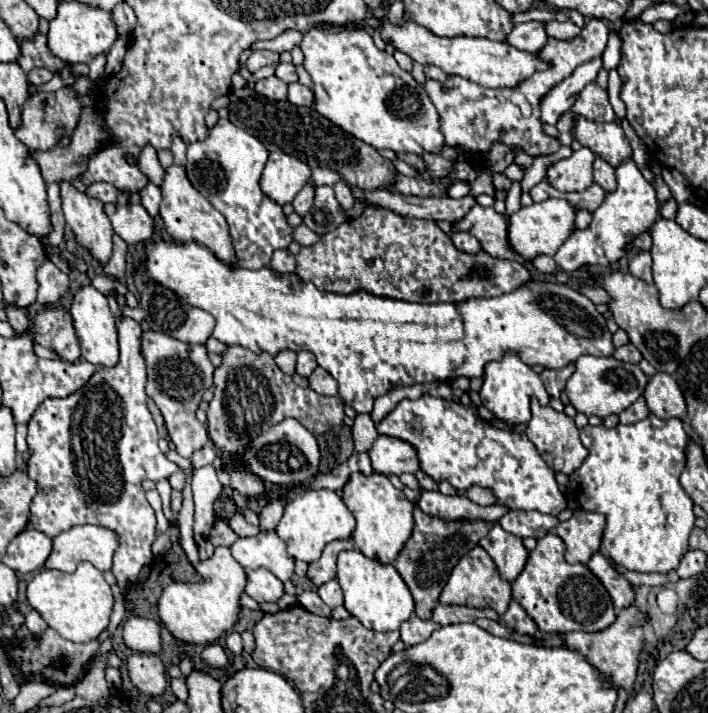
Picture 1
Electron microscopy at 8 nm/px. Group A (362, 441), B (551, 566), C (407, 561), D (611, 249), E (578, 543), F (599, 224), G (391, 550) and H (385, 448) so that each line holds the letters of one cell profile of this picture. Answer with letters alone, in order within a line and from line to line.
A
B
C
D F
E
G
H

